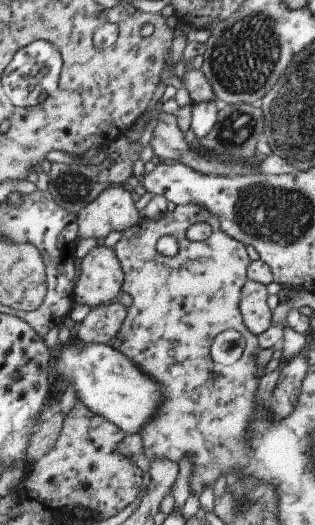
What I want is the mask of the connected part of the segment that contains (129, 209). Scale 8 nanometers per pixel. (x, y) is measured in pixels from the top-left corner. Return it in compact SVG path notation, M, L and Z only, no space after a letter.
M131 185L109 187L93 203L89 203L79 215L79 241L81 239L105 239L109 233L125 233L143 219L135 207L137 197L131 193Z

